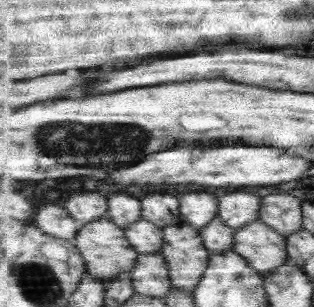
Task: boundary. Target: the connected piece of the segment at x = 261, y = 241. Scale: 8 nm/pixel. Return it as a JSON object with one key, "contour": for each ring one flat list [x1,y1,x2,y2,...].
{"contour":[[262,219,237,230,235,251,263,275,276,271,290,260,288,236]]}

